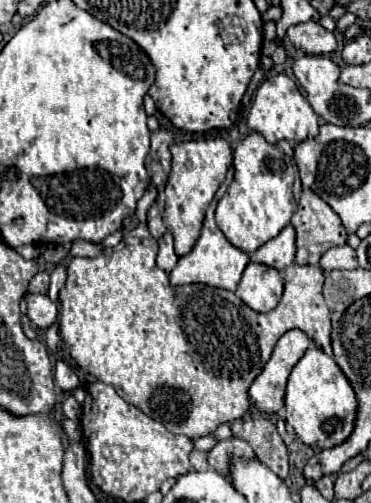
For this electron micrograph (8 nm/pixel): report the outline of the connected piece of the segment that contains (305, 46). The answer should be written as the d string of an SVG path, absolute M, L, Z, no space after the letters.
M304 22L290 26L286 32L288 40L306 54L330 54L336 50L336 38L316 22Z

